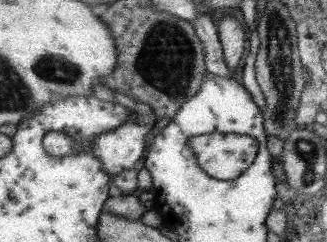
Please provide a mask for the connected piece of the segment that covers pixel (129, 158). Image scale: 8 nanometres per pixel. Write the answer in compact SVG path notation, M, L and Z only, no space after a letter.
M112 91L112 93L114 93L114 97L116 97L116 101L120 105L131 109L131 111L135 111L138 119L135 119L136 123L128 121L128 123L124 123L122 126L101 133L93 143L87 145L97 155L97 158L101 161L103 171L106 170L110 179L118 175L118 173L122 173L122 171L132 169L140 159L145 160L146 135L152 131L152 128L158 122L156 116L154 116L153 109L149 105L142 103L139 99L135 99L131 95L124 97L119 91L118 93Z

